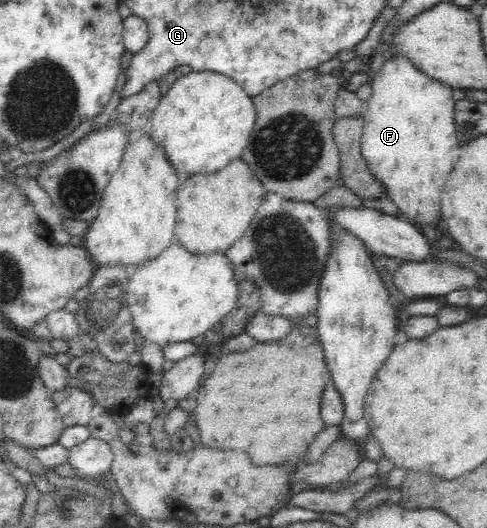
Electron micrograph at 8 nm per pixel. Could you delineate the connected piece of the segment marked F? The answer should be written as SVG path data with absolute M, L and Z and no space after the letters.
M405 56L387 60L369 83L372 94L365 103L359 147L369 174L383 184L385 198L397 207L399 218L418 229L435 225L441 219L441 191L459 147L452 88L431 80Z

